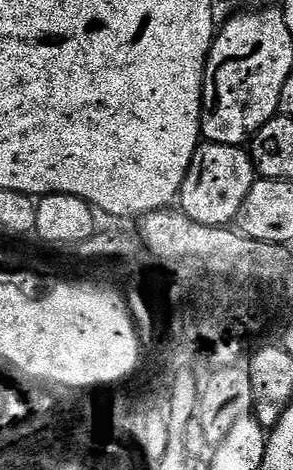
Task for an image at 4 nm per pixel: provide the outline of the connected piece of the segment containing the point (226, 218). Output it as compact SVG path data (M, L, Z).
M201 142L194 153L194 161L186 173L178 196L179 210L198 221L198 225L228 227L236 223L242 201L246 201L246 193L250 193L257 178L251 154L243 146L231 147L221 143Z

